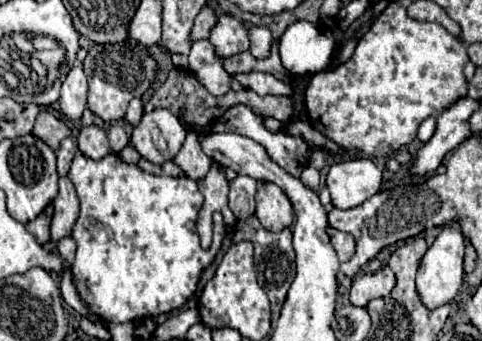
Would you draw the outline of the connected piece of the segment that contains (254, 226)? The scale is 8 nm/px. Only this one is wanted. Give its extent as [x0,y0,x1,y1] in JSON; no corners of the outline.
[234,217,296,311]

